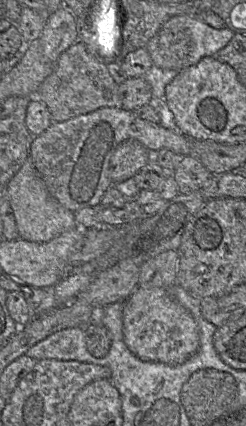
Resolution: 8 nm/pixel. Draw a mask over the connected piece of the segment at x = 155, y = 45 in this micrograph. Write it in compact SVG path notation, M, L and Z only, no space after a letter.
M161 28L146 46L153 64L162 69L182 70L192 51L192 38L188 29L171 31Z

